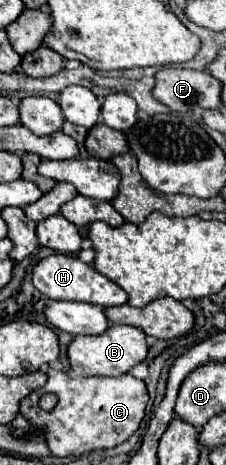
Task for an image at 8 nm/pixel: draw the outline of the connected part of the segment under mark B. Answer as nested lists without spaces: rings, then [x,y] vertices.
[[[110,325],[102,335],[78,335],[68,343],[68,361],[72,375],[86,377],[86,375],[124,375],[136,363],[144,361],[148,353],[146,335],[142,329],[130,325]]]

